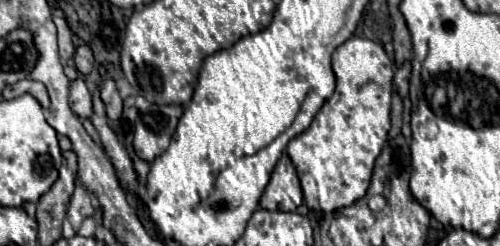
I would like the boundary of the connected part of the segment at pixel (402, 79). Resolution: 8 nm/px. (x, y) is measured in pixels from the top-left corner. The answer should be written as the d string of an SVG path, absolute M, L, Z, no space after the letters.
M405 61L401 67L395 71L395 85L399 89L399 95L405 97L409 91L409 77L411 77L411 61Z

